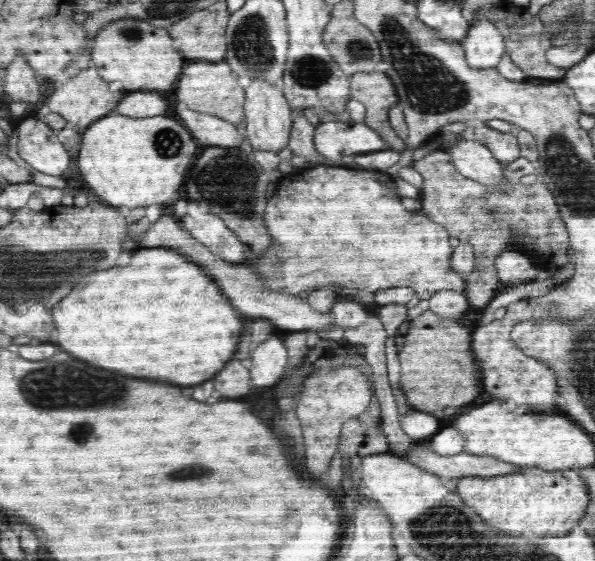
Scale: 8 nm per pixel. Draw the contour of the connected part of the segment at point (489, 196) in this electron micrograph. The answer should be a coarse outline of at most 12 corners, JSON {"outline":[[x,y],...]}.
{"outline":[[445,150],[411,164],[421,212],[469,241],[465,296],[486,308],[495,257],[527,253],[544,274],[571,262],[543,182],[483,186]]}

